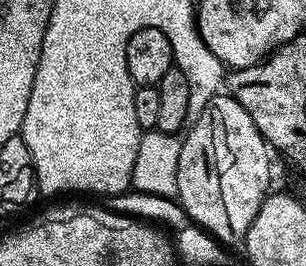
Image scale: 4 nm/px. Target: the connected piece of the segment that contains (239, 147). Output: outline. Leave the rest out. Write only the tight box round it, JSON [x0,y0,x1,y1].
[176,93,272,244]

